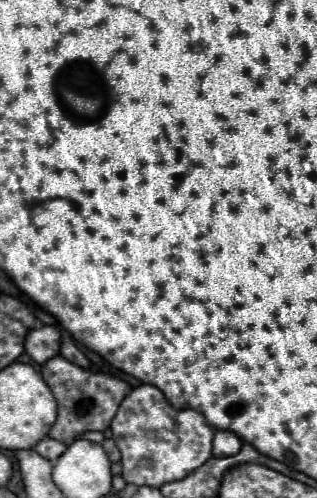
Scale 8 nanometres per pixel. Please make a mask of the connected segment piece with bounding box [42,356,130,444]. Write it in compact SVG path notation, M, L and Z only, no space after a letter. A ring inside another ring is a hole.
M62 356L48 360L42 366L42 376L58 402L58 418L48 436L54 440L66 442L66 444L72 444L76 440L76 436L86 430L106 432L118 410L118 404L130 392L130 386L126 382L122 382L114 376L108 376L108 374L84 370L84 368L68 362ZM102 386L106 386L106 390Z

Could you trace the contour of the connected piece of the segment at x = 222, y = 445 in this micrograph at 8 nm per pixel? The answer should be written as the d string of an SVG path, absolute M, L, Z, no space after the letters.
M216 430L216 434L214 434L214 456L218 456L218 458L234 456L234 454L238 454L240 446L242 446L242 440L234 432Z

